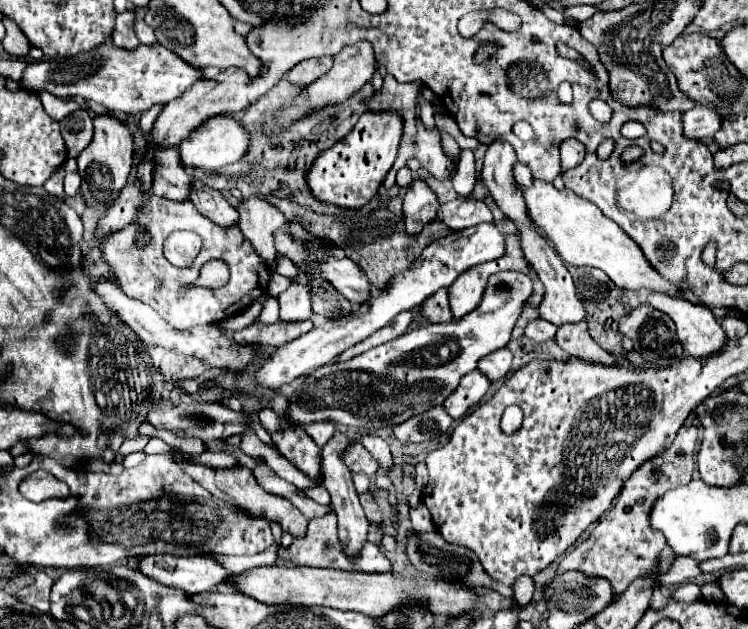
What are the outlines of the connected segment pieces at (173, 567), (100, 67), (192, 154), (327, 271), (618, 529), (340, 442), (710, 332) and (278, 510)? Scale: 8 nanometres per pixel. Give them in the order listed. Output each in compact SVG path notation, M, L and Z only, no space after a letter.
M152 554L152 556L144 556L138 558L138 570L142 574L146 574L148 578L164 584L164 586L172 586L172 588L180 588L186 594L200 594L200 592L214 592L220 586L224 586L234 574L226 572L220 564L216 564L210 556L172 556L172 554Z
M106 40L104 44L96 46L96 50L76 54L76 58L42 60L28 64L22 86L26 90L44 88L58 98L82 96L106 106L116 114L140 114L154 104L168 104L176 100L180 94L184 94L184 90L188 90L188 86L202 78L202 70L188 66L182 58L176 58L176 54L164 50L160 44L140 44L136 50L124 50Z
M216 116L200 124L178 148L180 148L180 166L184 166L184 170L194 170L194 168L216 170L220 166L238 162L246 154L248 132L236 120Z
M328 258L326 262L318 262L316 266L310 266L306 272L332 282L334 288L352 304L368 302L370 298L370 282L366 274L348 258L342 260Z
M672 448L644 462L644 466L640 466L640 470L636 470L632 478L624 482L620 494L612 502L612 508L594 524L590 536L564 556L556 574L562 574L566 570L582 570L588 576L606 576L614 592L622 594L634 578L654 570L658 564L658 554L666 546L666 538L664 534L656 534L656 530L652 530L648 522L652 502L656 502L660 494L676 486L686 486L692 480L692 470L692 456L686 456L684 452L674 452Z
M334 430L332 438L322 446L322 452L320 452L320 478L322 478L322 486L330 492L332 508L338 516L340 540L344 542L344 550L348 550L348 554L356 554L356 550L360 550L360 546L364 546L364 542L366 542L366 534L368 534L370 524L368 524L364 510L360 506L358 492L354 490L352 472L348 470L348 466L344 466L344 460L340 458L340 454L344 454L344 446L348 446L348 442L350 440L346 434L342 434L340 430Z
M652 292L646 302L650 306L654 306L656 310L662 310L666 312L674 324L676 324L676 334L680 338L680 344L684 348L684 352L692 358L708 358L708 354L714 354L716 350L722 350L724 348L724 342L728 340L722 326L720 326L720 320L714 318L714 314L706 308L706 306L696 306L684 298L672 298L668 294L660 294L660 292Z
M174 454L176 462L180 464L180 468L192 476L200 486L204 486L212 496L224 500L226 504L234 506L234 508L240 508L248 514L254 514L254 516L260 516L260 514L266 514L266 520L278 520L282 530L288 530L292 536L304 536L306 532L306 524L308 520L304 518L304 514L300 514L300 510L296 510L296 506L292 506L286 498L280 498L280 496L274 496L274 494L268 494L264 492L256 480L252 478L252 472L248 468L242 468L242 466L232 466L232 468L210 468L210 466L202 466L198 462L190 462L190 460L184 460L180 454Z

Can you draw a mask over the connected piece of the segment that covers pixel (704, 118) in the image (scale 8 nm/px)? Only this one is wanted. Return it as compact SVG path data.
M692 108L682 112L682 128L684 128L684 138L698 140L708 144L712 148L712 132L718 130L720 126L720 116L712 108Z

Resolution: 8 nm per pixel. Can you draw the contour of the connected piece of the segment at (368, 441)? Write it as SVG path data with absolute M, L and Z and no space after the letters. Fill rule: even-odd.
M366 434L366 436L358 438L358 442L360 442L360 444L362 444L370 454L374 454L374 456L378 458L382 470L392 468L392 454L390 454L390 448L388 448L388 444L386 444L380 436Z

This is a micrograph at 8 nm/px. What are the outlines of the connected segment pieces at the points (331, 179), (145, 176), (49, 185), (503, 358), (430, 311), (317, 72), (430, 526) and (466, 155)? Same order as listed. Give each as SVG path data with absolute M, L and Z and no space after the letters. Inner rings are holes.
M366 110L346 138L316 158L308 174L308 184L314 196L350 210L368 204L378 194L384 174L388 174L396 160L402 132L404 126L400 122L400 114L372 114L372 110Z
M140 158L140 164L136 168L136 178L140 178L140 182L144 182L144 190L152 194L152 162L144 162Z
M60 168L60 170L56 170L56 172L48 178L48 182L44 184L44 188L46 188L50 194L60 196L60 194L62 194L62 180L64 180L64 170Z
M502 348L502 350L496 350L484 358L480 358L480 366L476 366L478 370L484 370L484 374L488 374L490 382L498 380L498 378L504 378L508 374L512 366L512 352Z
M438 290L436 294L432 294L432 298L426 298L424 306L420 306L420 310L424 310L424 318L430 324L440 324L440 322L450 322L452 320L446 290Z
M312 58L312 60L304 60L300 64L296 64L292 70L288 70L286 80L292 84L312 84L314 80L318 80L324 72L328 72L332 68L332 58Z
M420 504L418 508L412 508L412 510L410 510L410 518L412 518L412 528L414 528L414 532L428 534L428 532L434 532L434 530L436 530L436 526L434 526L434 522L432 522L432 516L424 504Z
M462 150L458 172L452 178L452 184L460 196L468 196L474 188L474 182L476 182L476 178L474 178L474 152Z

